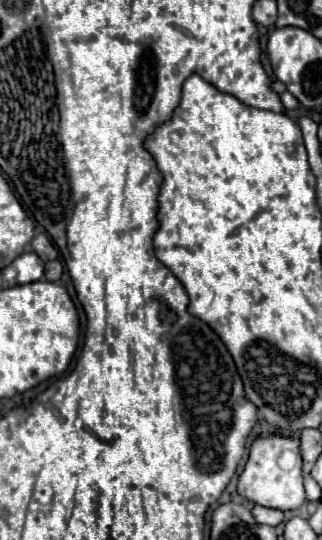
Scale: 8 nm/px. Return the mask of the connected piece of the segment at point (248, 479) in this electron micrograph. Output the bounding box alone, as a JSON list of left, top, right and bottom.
[237,435,305,511]

